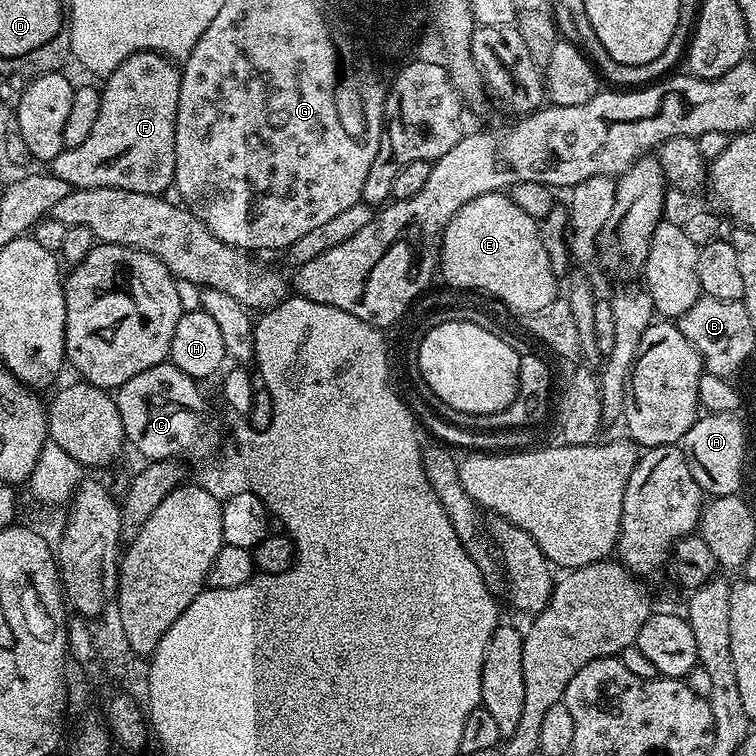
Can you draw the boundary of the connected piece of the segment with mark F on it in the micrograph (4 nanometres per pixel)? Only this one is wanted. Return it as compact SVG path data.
M135 52L126 58L103 81L102 106L94 121L94 130L79 146L65 148L50 162L51 175L62 178L74 190L77 188L117 188L138 190L138 194L159 196L173 187L176 178L176 111L180 93L181 69L167 56L158 52Z

